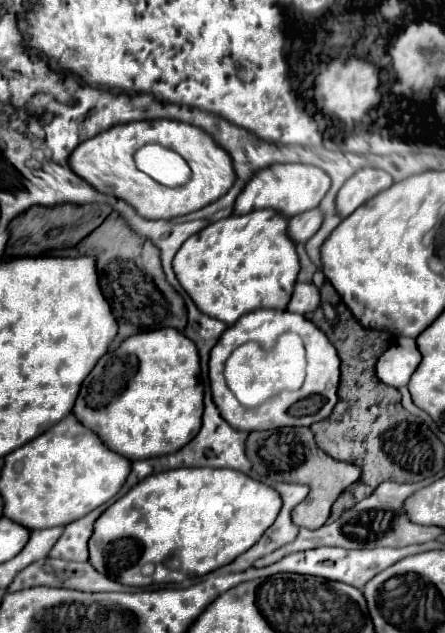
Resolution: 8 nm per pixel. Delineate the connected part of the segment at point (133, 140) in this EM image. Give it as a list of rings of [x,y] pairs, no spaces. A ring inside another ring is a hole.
[[[169,119],[135,121],[135,123],[111,127],[89,141],[83,141],[71,153],[69,167],[83,181],[89,181],[89,185],[93,185],[99,193],[125,199],[131,207],[135,207],[137,215],[143,215],[145,219],[173,219],[197,211],[217,201],[221,195],[225,195],[235,181],[233,163],[229,155],[211,137],[207,137],[203,129],[197,129],[189,123],[169,121]],[[147,143],[159,143],[179,153],[191,169],[191,179],[181,187],[165,187],[153,181],[149,175],[137,171],[137,167],[133,165],[133,155],[139,147]]]

